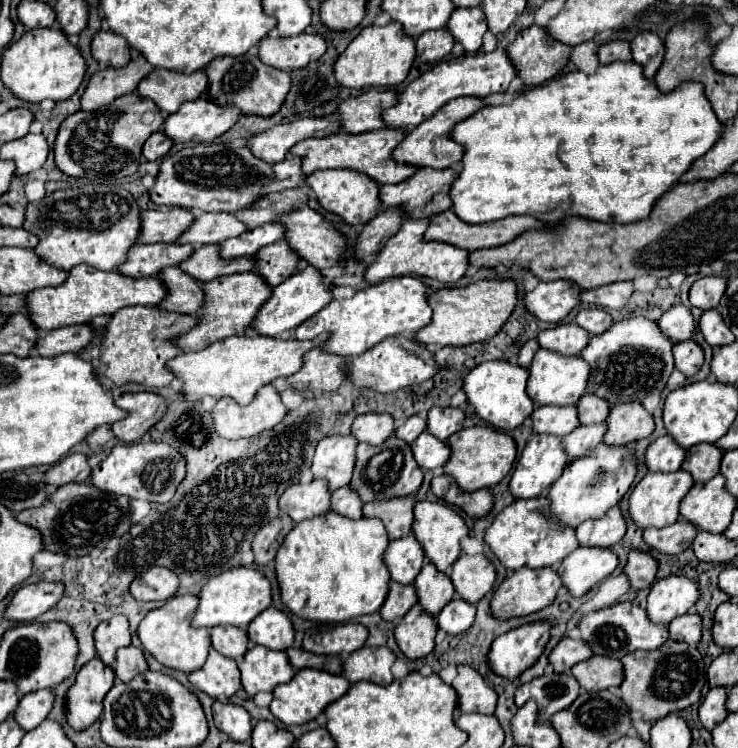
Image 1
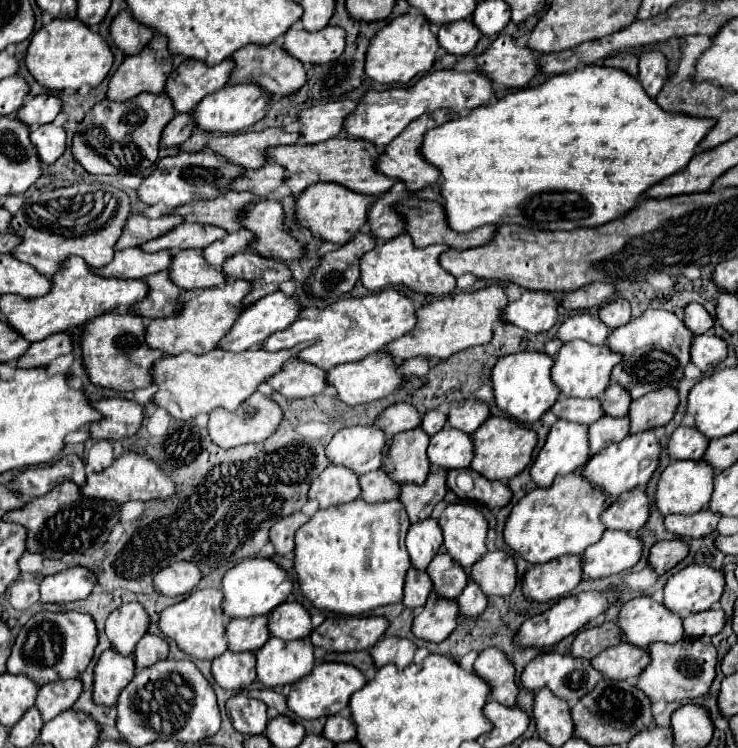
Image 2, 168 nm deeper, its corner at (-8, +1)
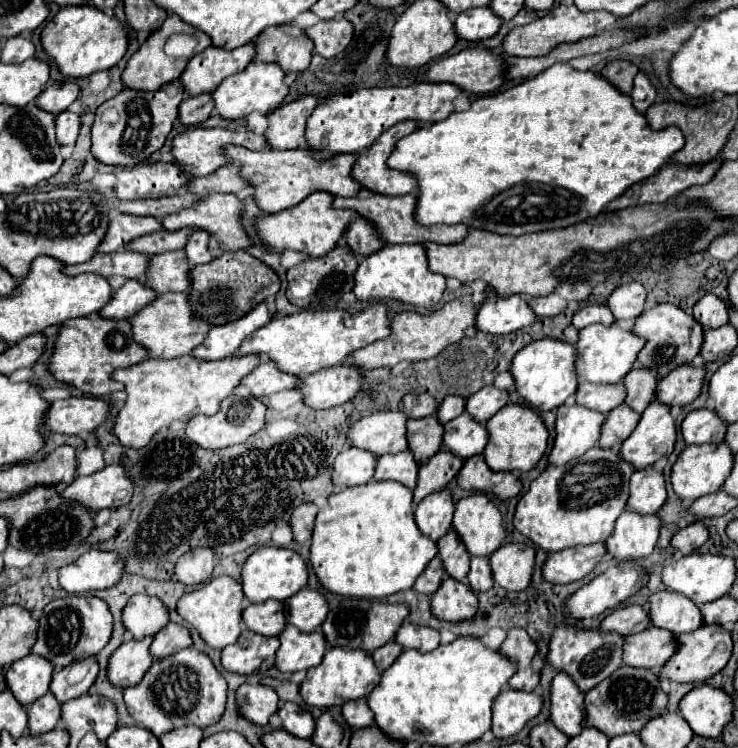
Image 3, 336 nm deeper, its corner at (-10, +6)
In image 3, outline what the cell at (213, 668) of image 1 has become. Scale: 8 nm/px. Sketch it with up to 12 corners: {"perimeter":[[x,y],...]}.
{"perimeter":[[243,630],[223,648],[221,664],[237,674],[267,672],[279,638]]}

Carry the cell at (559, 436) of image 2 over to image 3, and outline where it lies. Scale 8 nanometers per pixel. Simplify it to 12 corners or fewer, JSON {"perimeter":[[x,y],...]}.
{"perimeter":[[563,404],[549,464],[583,456],[607,414]]}

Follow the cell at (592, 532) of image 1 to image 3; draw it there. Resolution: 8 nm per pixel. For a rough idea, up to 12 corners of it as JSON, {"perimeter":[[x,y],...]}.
{"perimeter":[[647,466],[633,472],[627,510],[655,514],[665,476]]}

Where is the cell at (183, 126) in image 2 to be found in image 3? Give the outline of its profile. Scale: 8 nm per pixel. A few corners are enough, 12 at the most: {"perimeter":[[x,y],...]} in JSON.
{"perimeter":[[211,94],[185,98],[179,120],[185,126],[205,122],[215,102]]}

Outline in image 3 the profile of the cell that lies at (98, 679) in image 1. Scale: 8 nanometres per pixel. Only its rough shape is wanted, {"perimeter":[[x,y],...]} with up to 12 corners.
{"perimeter":[[151,636],[123,642],[107,666],[111,684],[137,684],[153,664]]}

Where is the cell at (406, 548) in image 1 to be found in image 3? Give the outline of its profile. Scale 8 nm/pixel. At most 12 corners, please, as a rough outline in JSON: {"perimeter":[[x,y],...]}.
{"perimeter":[[445,486],[425,496],[415,510],[419,530],[437,542],[455,512]]}

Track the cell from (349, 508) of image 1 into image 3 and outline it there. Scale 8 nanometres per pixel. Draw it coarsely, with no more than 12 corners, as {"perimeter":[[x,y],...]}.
{"perimeter":[[409,450],[379,456],[373,478],[413,490],[419,464]]}

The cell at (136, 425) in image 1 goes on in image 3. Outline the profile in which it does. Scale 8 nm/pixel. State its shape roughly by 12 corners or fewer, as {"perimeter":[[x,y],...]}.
{"perimeter":[[81,396],[51,402],[51,432],[85,436],[105,420],[107,402]]}

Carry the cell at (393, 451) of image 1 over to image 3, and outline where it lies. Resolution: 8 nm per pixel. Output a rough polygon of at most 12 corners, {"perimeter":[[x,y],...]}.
{"perimeter":[[437,416],[407,420],[409,450],[427,462],[441,450],[443,424]]}

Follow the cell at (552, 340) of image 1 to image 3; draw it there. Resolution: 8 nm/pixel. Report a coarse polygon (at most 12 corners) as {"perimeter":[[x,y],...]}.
{"perimeter":[[587,304],[573,316],[573,326],[581,330],[601,322],[615,322],[605,304]]}

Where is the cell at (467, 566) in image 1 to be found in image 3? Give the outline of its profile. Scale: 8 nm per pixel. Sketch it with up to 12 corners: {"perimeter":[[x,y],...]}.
{"perimeter":[[505,544],[491,554],[495,582],[527,590],[535,548]]}

